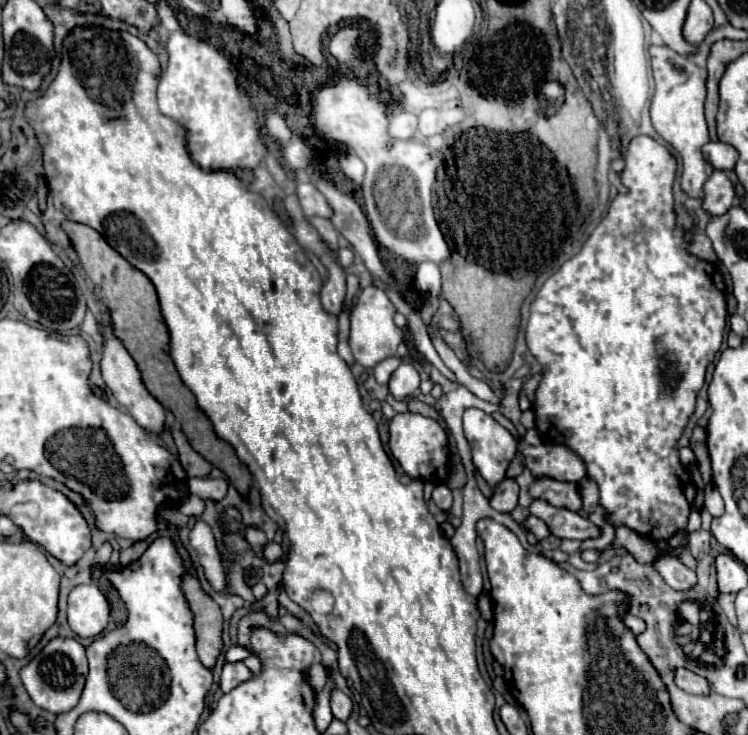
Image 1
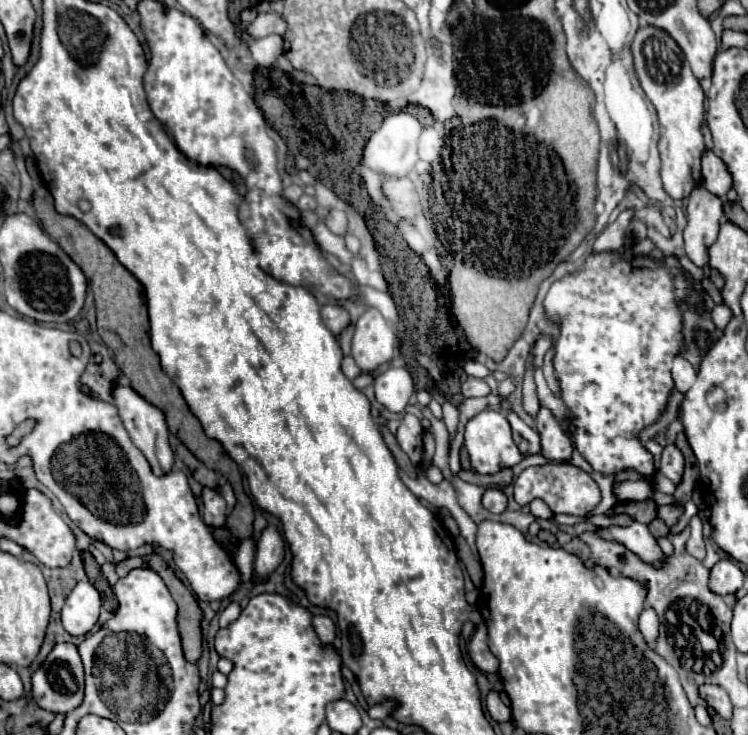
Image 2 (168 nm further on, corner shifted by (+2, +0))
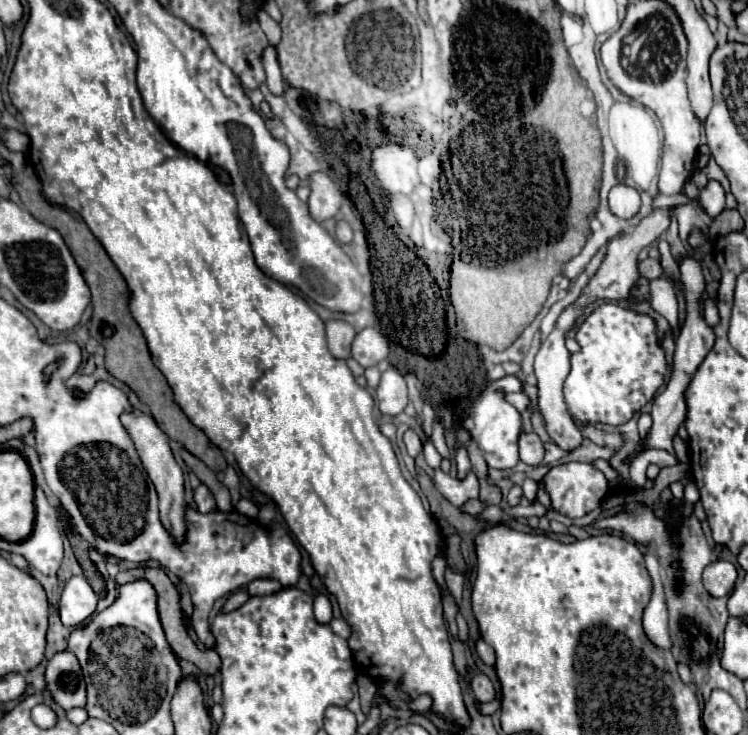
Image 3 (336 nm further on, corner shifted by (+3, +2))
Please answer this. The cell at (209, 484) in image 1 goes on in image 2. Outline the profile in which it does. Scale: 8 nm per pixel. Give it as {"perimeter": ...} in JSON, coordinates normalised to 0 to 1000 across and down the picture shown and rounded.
{"perimeter":[[[270,664],[273,683],[273,710],[278,716],[299,716],[302,713],[302,680],[286,664]]]}

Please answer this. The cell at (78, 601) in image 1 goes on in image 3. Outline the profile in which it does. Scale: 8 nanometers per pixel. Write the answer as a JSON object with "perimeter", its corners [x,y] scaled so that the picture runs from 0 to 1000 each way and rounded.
{"perimeter":[[[98,784],[90,789],[82,816],[79,816],[79,835],[84,852],[106,852],[111,849],[130,824],[130,811],[124,800],[116,795],[114,784]]]}

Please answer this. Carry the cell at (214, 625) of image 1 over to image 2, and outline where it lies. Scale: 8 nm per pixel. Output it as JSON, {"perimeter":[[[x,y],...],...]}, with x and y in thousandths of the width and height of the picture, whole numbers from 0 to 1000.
{"perimeter":[[[203,751],[198,756],[166,759],[163,765],[155,767],[155,781],[166,784],[166,781],[171,781],[174,773],[193,770],[193,767],[217,784],[227,808],[233,811],[233,816],[238,822],[238,852],[241,852],[241,863],[243,863],[246,893],[251,901],[265,901],[270,895],[270,841],[273,841],[273,833],[265,824],[265,816],[235,786],[233,776],[209,751]]]}

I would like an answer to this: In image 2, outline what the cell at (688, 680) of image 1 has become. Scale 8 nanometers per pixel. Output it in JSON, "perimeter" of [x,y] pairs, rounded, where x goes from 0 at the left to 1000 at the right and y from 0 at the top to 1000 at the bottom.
{"perimeter":[[[939,931],[939,933],[933,936],[933,944],[936,944],[936,950],[944,952],[947,961],[952,961],[965,977],[976,977],[976,971],[979,971],[979,958],[976,958],[973,944],[971,944],[963,933],[957,933],[957,931]]]}

